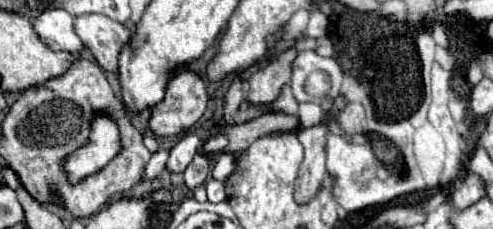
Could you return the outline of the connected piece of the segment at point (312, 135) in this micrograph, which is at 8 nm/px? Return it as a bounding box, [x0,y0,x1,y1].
[295,122,329,202]

